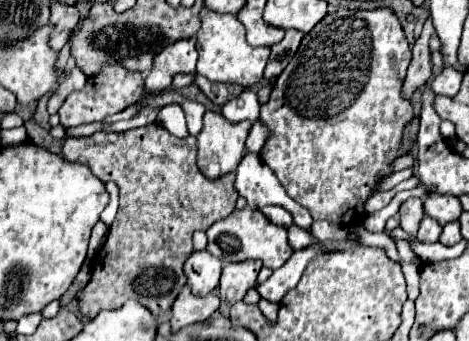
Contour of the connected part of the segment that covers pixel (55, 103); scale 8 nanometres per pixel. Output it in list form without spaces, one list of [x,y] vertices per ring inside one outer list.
[[[72,68],[64,76],[64,80],[60,80],[58,88],[50,96],[50,100],[48,100],[48,114],[56,114],[60,110],[60,106],[64,104],[64,100],[68,98],[68,94],[74,92],[74,90],[82,90],[84,84],[86,84],[86,76],[78,68]]]

